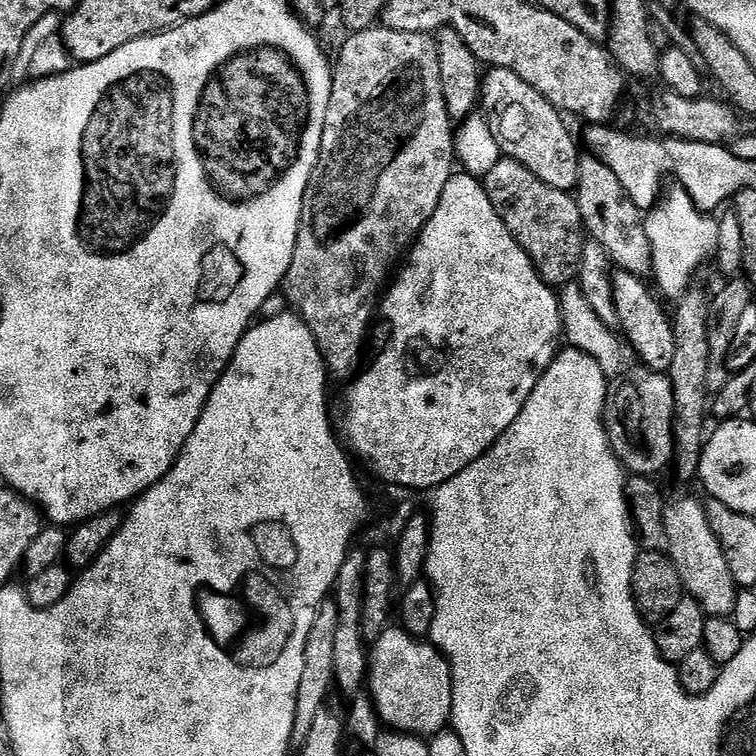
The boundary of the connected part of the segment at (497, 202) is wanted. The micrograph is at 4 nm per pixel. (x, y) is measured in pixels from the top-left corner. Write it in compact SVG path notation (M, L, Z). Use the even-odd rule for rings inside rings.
M502 158L483 178L482 183L494 210L498 210L498 218L510 230L510 234L526 250L526 254L536 267L536 272L545 282L553 286L568 284L580 275L580 263L582 262L582 250L586 243L586 229L582 222L582 214L578 210L578 202L572 192L554 190L554 186L546 186L538 174L530 174L526 166L517 160Z

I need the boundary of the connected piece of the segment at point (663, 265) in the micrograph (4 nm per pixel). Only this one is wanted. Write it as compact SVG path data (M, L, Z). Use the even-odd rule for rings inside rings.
M673 186L668 193L663 193L662 199L655 205L656 209L645 215L644 225L646 226L646 238L650 238L650 250L652 251L652 275L655 287L658 289L661 297L669 296L672 302L675 302L693 287L694 280L692 275L703 266L709 263L710 257L715 253L718 246L718 220L715 215L702 212L696 203L690 198L686 189L679 186Z

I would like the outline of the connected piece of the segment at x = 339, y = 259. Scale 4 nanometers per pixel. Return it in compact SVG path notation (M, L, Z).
M373 26L361 32L354 32L347 38L349 40L340 48L340 57L334 60L332 94L330 106L326 110L326 126L322 130L320 161L306 186L298 226L298 238L294 246L294 258L290 262L290 270L285 274L282 285L282 295L304 319L306 326L314 334L314 342L318 342L318 350L322 354L329 377L333 381L344 380L343 382L351 381L357 375L358 369L361 367L360 351L364 348L364 339L368 336L372 316L374 320L377 315L378 301L381 299L394 269L401 263L405 253L416 243L417 236L426 226L426 222L430 222L434 210L438 210L442 190L446 190L446 182L450 182L450 178L454 174L454 165L457 163L454 122L448 116L446 98L442 94L442 78L438 74L438 50L435 39L427 32L403 32L402 30L390 30L383 26Z

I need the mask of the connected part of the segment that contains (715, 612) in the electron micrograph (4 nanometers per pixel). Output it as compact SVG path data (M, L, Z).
M680 496L677 500L669 499L664 506L666 518L667 556L674 562L678 570L678 578L682 578L685 593L702 606L705 617L731 617L736 605L738 585L734 574L730 574L730 566L726 562L726 554L722 550L722 542L718 542L718 534L710 526L707 507L699 504L692 496Z

